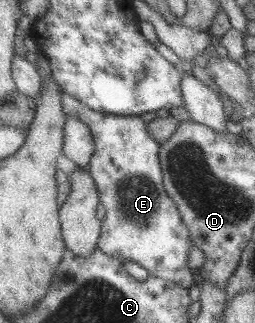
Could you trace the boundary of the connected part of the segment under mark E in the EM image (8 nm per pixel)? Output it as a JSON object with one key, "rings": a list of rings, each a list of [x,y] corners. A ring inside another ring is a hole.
{"rings":[[[60,92],[62,102],[62,113],[67,118],[78,118],[88,125],[95,144],[94,152],[86,167],[90,174],[96,191],[98,191],[98,202],[104,208],[104,219],[100,222],[100,234],[97,247],[104,254],[116,258],[122,262],[134,261],[146,269],[148,275],[173,282],[182,288],[189,288],[192,282],[192,274],[187,266],[188,252],[192,244],[192,238],[181,221],[181,216],[174,201],[166,194],[163,188],[160,163],[158,162],[158,146],[151,135],[146,131],[146,124],[138,115],[121,116],[95,112],[69,94]]]}

